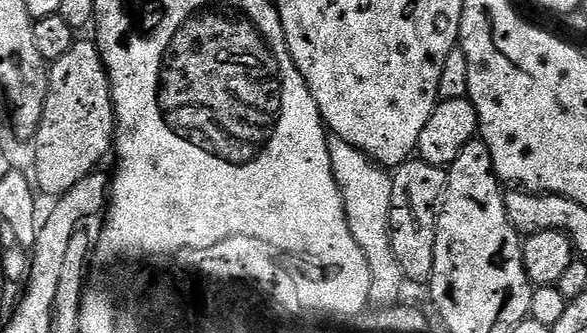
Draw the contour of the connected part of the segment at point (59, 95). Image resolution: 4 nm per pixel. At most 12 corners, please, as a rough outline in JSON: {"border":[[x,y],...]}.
{"border":[[94,42],[49,67],[34,182],[58,197],[113,151]]}

